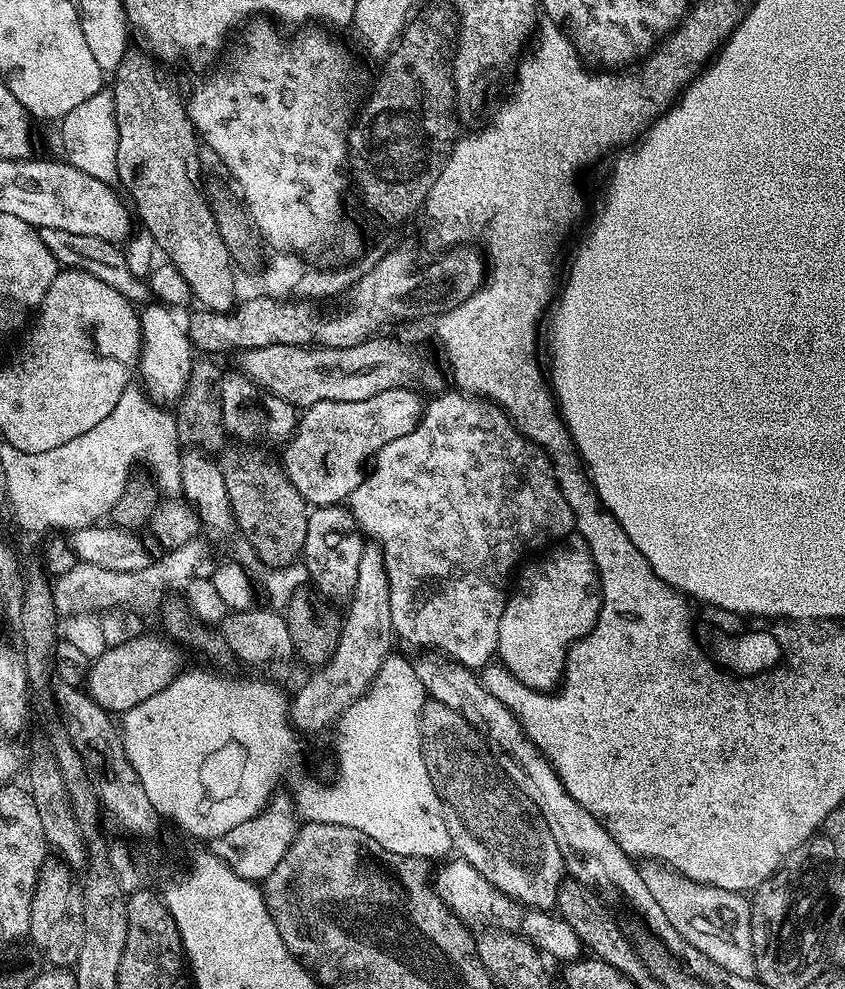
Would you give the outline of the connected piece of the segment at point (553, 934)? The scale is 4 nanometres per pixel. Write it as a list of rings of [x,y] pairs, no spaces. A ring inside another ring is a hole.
[[[457,862],[449,870],[448,877],[444,880],[444,888],[446,903],[451,908],[453,916],[465,925],[468,925],[471,920],[496,920],[496,924],[508,924],[508,934],[516,934],[520,928],[521,934],[529,940],[527,943],[535,946],[541,953],[549,952],[550,955],[564,960],[563,962],[575,962],[581,959],[582,943],[569,924],[561,922],[555,915],[545,914],[540,910],[528,910],[516,916],[516,908],[512,908],[516,900],[507,895],[500,900],[504,893],[489,883],[481,872],[474,870],[472,864]]]

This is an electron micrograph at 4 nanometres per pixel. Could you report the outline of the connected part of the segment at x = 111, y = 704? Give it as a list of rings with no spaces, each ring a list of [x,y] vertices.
[[[143,634],[126,645],[108,647],[104,653],[95,657],[86,672],[86,687],[88,686],[89,690],[92,691],[92,694],[90,694],[92,702],[97,703],[109,714],[123,714],[132,707],[146,702],[146,698],[151,698],[167,688],[177,676],[181,675],[181,672],[179,650],[174,645],[159,640],[156,636]]]

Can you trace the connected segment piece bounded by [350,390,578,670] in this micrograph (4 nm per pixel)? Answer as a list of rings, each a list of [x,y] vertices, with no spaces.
[[[456,390],[445,391],[436,398],[437,400],[427,407],[418,427],[407,436],[392,442],[390,446],[380,452],[379,456],[375,457],[376,469],[373,472],[371,469],[370,474],[365,475],[364,481],[358,486],[358,490],[354,490],[351,494],[350,511],[356,520],[357,528],[365,537],[374,536],[384,542],[384,544],[382,543],[384,569],[388,575],[390,594],[394,594],[394,606],[390,606],[390,610],[392,611],[392,627],[395,635],[397,637],[406,635],[408,627],[413,624],[412,640],[414,643],[433,644],[434,647],[441,648],[446,655],[452,656],[448,658],[461,664],[463,668],[480,670],[491,661],[488,660],[491,656],[493,659],[497,655],[498,622],[502,618],[504,603],[507,602],[510,595],[508,575],[511,574],[512,567],[514,567],[514,572],[514,569],[525,557],[529,554],[539,553],[541,551],[541,549],[539,550],[540,544],[549,543],[548,545],[551,545],[564,538],[559,538],[559,536],[566,535],[571,528],[573,531],[577,527],[578,521],[569,497],[566,492],[564,496],[559,482],[556,481],[556,472],[552,469],[551,462],[544,457],[547,455],[519,427],[516,429],[512,425],[513,417],[503,407],[497,406],[487,399],[473,398],[471,395],[461,394]]]

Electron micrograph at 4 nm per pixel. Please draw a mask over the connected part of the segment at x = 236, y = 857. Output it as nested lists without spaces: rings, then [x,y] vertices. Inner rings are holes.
[[[275,806],[265,809],[250,822],[244,822],[242,826],[227,832],[225,836],[211,841],[212,855],[242,879],[263,882],[267,876],[274,874],[274,866],[282,862],[286,850],[292,845],[292,840],[298,831],[297,817],[289,812]]]

